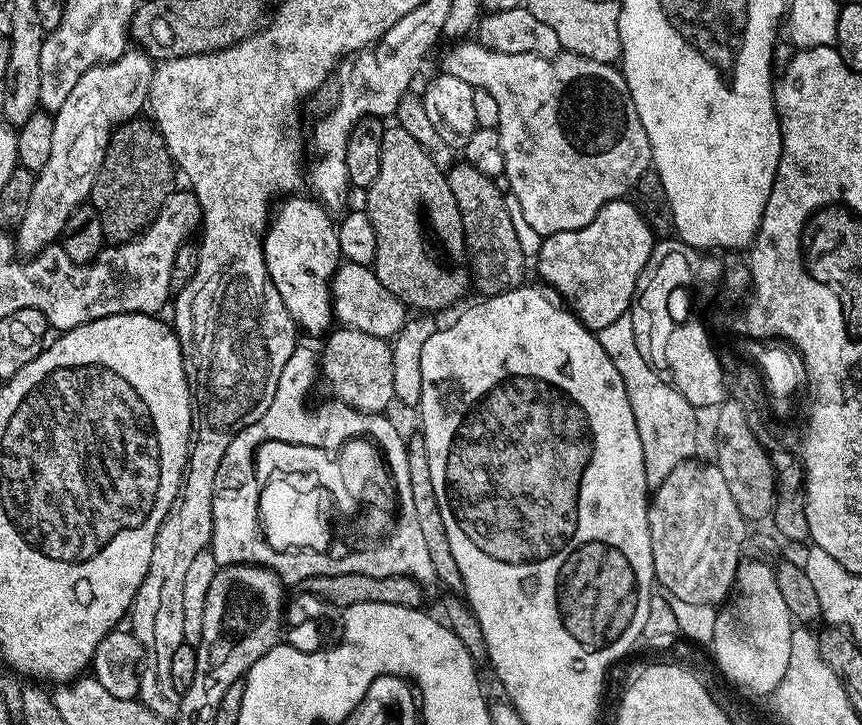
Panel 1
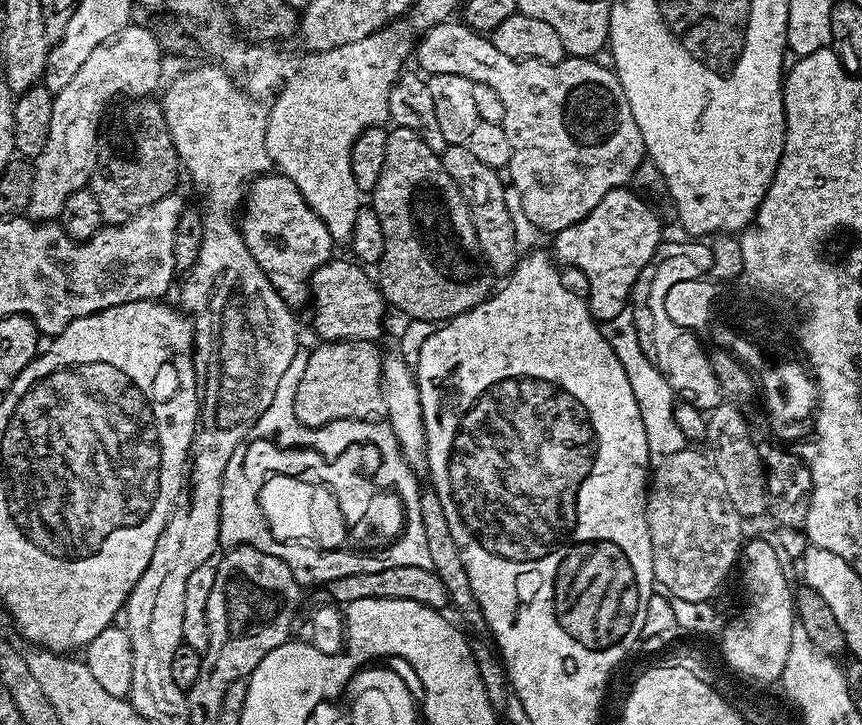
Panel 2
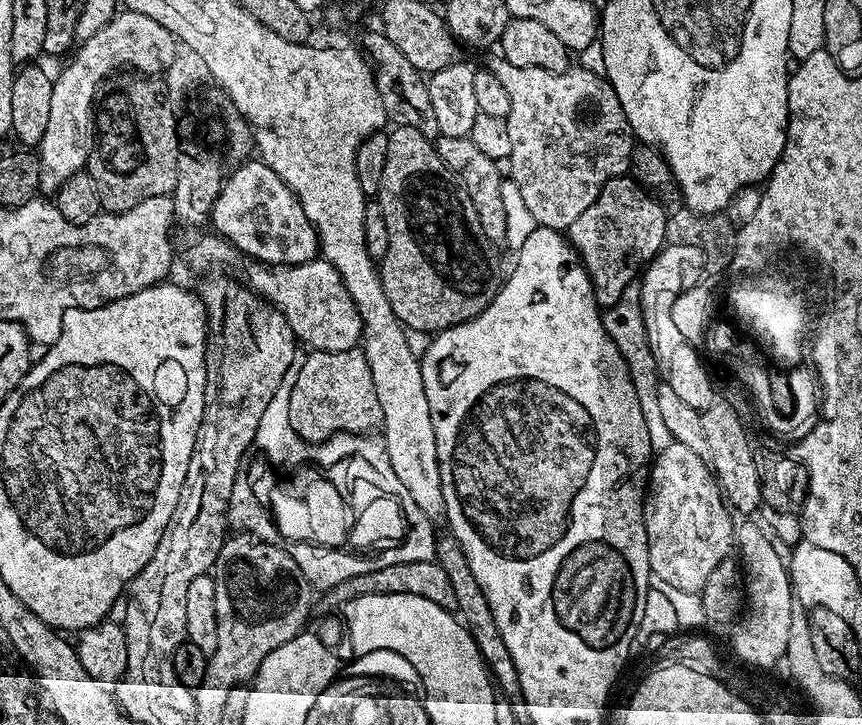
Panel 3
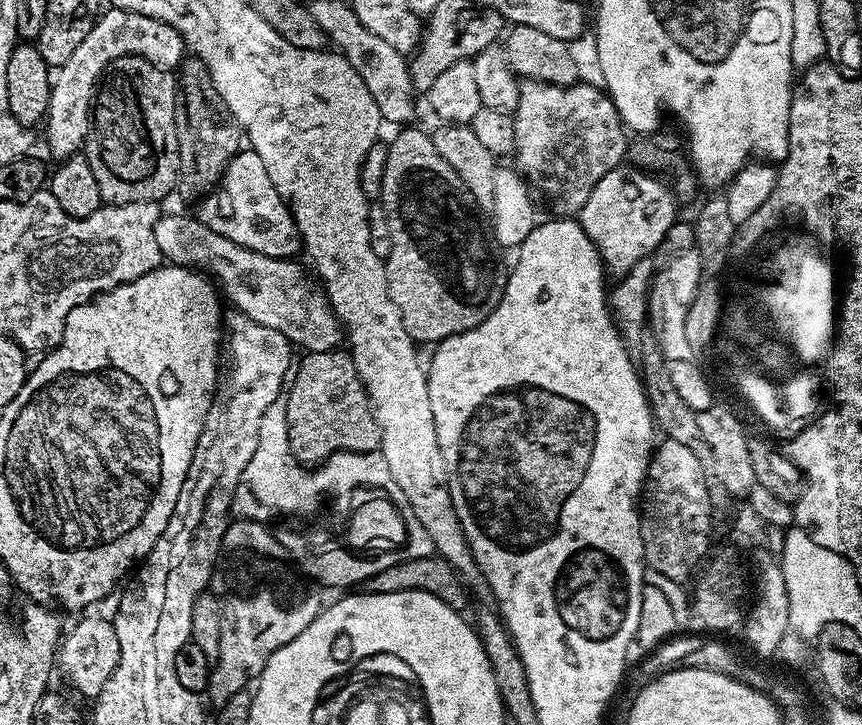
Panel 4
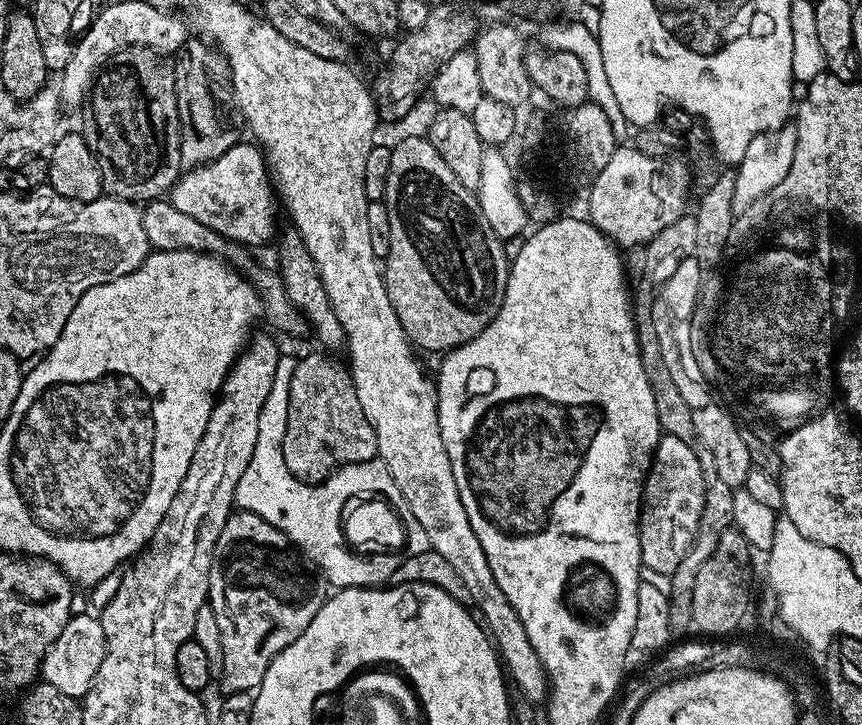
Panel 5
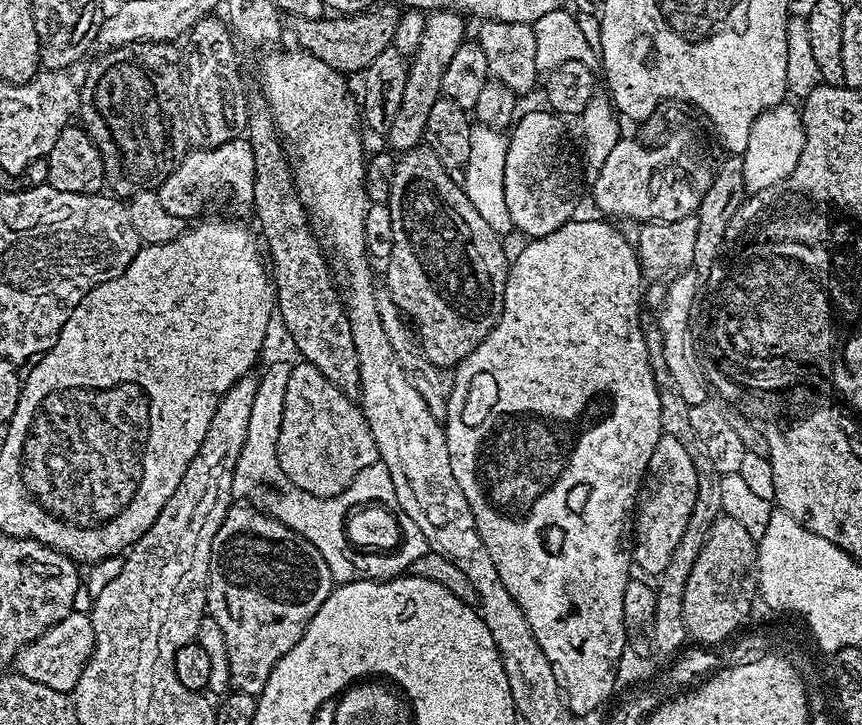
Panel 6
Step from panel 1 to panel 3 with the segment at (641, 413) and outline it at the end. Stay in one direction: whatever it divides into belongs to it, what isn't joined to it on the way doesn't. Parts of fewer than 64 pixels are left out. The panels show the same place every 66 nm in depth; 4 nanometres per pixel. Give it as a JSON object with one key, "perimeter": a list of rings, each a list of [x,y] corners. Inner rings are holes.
{"perimeter":[[[635,280],[630,286],[626,286],[625,290],[622,290],[618,302],[614,306],[605,309],[601,316],[603,318],[603,328],[610,335],[611,340],[627,364],[627,372],[631,376],[631,382],[634,383],[635,393],[638,394],[638,402],[642,406],[643,418],[646,419],[646,428],[650,436],[652,449],[656,452],[666,449],[674,441],[663,421],[663,417],[661,417],[658,405],[656,392],[660,383],[659,368],[657,360],[650,350],[645,319],[642,318],[641,286],[639,281]]]}

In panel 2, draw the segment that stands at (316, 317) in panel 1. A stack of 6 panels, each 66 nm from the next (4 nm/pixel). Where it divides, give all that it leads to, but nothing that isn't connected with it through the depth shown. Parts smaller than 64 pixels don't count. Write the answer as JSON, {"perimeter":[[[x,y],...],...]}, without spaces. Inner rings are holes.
{"perimeter":[[[279,174],[257,176],[246,189],[246,203],[238,220],[246,246],[262,266],[266,278],[278,290],[288,307],[300,310],[310,300],[309,280],[319,267],[333,259],[334,241],[326,224],[302,198],[298,186]]]}

